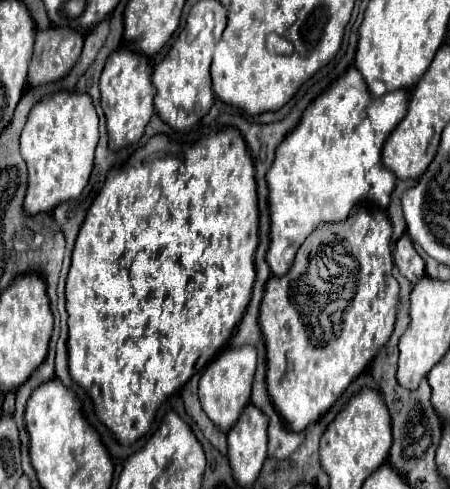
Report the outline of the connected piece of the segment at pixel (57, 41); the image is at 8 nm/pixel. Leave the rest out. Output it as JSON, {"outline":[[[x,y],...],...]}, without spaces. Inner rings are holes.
{"outline":[[[49,28],[45,32],[37,32],[35,52],[27,76],[29,84],[49,84],[67,76],[81,54],[83,42],[85,36],[77,30]]]}

